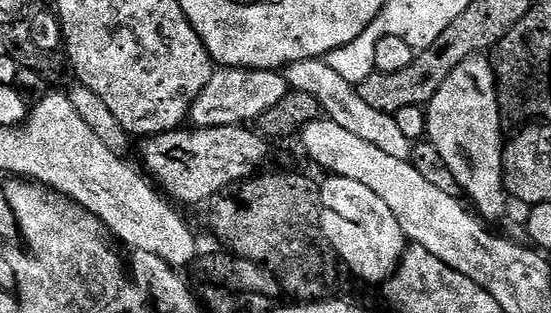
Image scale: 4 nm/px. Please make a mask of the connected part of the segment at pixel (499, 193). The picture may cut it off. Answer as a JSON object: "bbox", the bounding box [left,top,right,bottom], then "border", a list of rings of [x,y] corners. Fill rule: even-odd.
{"bbox":[424,55,508,222],"border":[[[485,55],[473,56],[460,62],[460,66],[456,66],[456,70],[452,70],[452,74],[448,74],[444,86],[440,86],[440,90],[436,90],[436,94],[424,109],[428,143],[436,146],[440,158],[444,158],[444,166],[448,166],[448,170],[452,170],[452,178],[456,178],[458,187],[464,196],[466,192],[465,199],[472,205],[473,211],[483,221],[491,222],[490,220],[498,219],[501,221],[506,215],[508,193],[506,185],[502,182],[502,153],[504,151],[502,128],[504,129],[504,121],[498,109],[493,63]]]}

